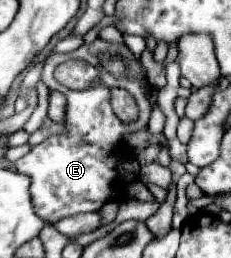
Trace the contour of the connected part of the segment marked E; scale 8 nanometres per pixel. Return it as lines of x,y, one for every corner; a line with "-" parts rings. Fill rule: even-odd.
96,39
90,45
82,45
76,51
70,53
56,53
52,55
44,69
42,69
42,81
46,83
48,89
56,89
62,91
68,99
68,107
66,107
66,123
64,135
56,135
56,137
48,137
46,141
42,141
40,145
32,147
32,151
16,161
16,169
20,173
26,173
32,177
32,199
34,199
34,207
38,211
38,215
42,219
46,219
48,223
56,223
58,219
64,217
72,217
78,213
86,213
86,211
98,211
104,203
106,197
112,195
116,183
118,183
118,157
114,155
114,147
116,143
122,143
122,135
124,133
132,133
142,129
144,125
148,125
150,119
150,103
144,95
144,87
138,83
136,75
140,73
140,61
130,53
130,49
126,45
118,47
112,45
104,39
-
102,53
116,53
120,55
126,65
128,65
128,73
126,77
114,77
110,75
110,71
106,71
100,65
100,55
-
68,59
82,59
90,65
94,65
100,75
104,85
98,87
90,87
86,91
72,91
72,89
64,89
56,79
54,79
54,69
68,61
-
112,87
122,87
126,89
138,103
138,107
142,109
142,117
136,119
134,123
122,123
112,107
110,107
110,89

